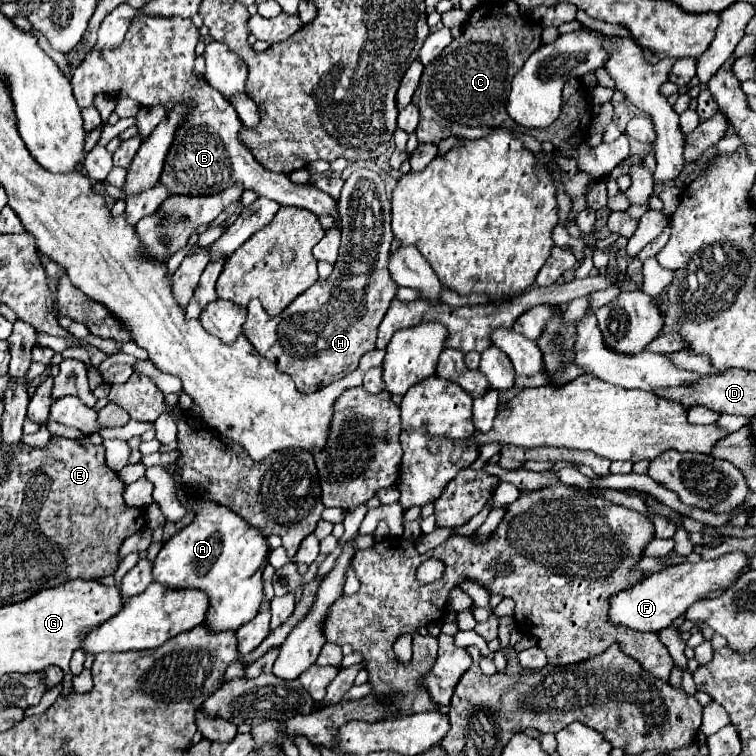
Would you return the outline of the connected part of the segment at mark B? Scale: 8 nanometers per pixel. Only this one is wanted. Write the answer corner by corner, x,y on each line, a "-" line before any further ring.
145,16
132,22
118,50
104,50
102,54
92,50
74,70
72,88
78,106
88,108
98,94
132,98
146,108
164,106
166,112
174,110
176,104
188,106
192,108
192,114
178,126
160,176
160,184
166,186
170,194
210,196
234,184
242,184
246,190
254,190
278,204
306,208
316,216
332,216
336,228
340,228
338,202
332,196
310,184
298,186
290,182
286,174
270,172
254,158
252,150
240,142
238,136
244,124
240,122
234,106
226,102
226,98
222,98
222,94
218,94
204,76
194,74
198,41
199,29
191,19

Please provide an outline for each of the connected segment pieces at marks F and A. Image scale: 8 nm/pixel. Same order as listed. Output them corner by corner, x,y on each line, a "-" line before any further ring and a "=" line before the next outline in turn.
728,552
716,560
700,560
696,564
682,562
666,570
654,572
642,578
642,582
634,584
632,588
620,590
618,594
612,594
608,598
608,622
614,626
626,626
640,632
656,632
668,628
674,618
688,610
688,606
702,600
706,594
714,590
728,588
744,566
746,566
744,552
=
178,484
176,498
184,508
192,508
196,518
190,526
164,542
152,568
156,582
168,588
196,588
208,596
208,610
202,626
210,632
236,632
250,622
264,598
262,570
268,564
268,542
258,530
242,522
238,514
208,498
194,498
184,484

